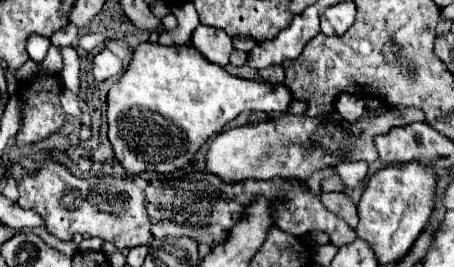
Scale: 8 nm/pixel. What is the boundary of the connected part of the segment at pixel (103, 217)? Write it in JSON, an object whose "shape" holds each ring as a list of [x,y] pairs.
{"shape":[[[49,162],[37,172],[37,176],[25,176],[21,180],[17,204],[39,212],[45,218],[47,230],[59,240],[71,240],[73,234],[89,234],[109,240],[123,250],[149,246],[153,238],[145,194],[133,180],[121,180],[115,176],[81,180],[65,166]]]}

